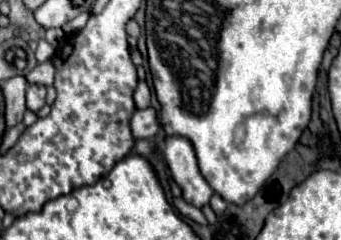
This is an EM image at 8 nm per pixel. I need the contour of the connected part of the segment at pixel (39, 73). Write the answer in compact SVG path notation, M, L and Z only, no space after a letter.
M49 57L49 61L43 61L43 63L37 63L37 67L33 71L29 71L25 77L29 83L41 83L41 85L53 85L53 73L55 73L55 67L53 67L53 57Z

